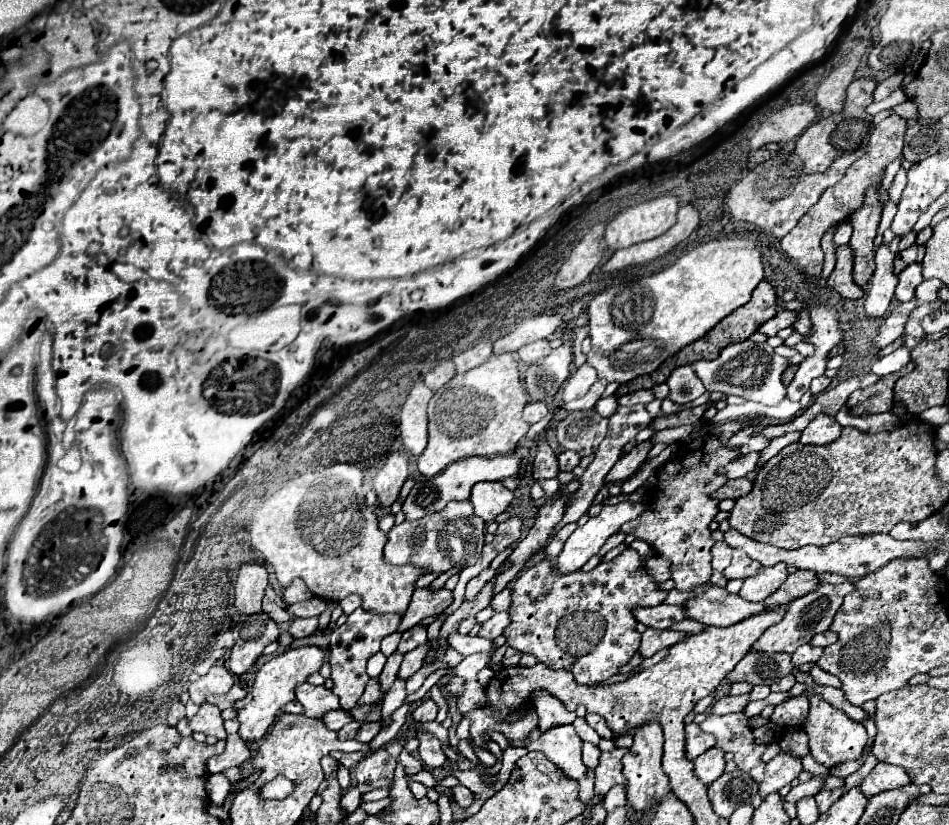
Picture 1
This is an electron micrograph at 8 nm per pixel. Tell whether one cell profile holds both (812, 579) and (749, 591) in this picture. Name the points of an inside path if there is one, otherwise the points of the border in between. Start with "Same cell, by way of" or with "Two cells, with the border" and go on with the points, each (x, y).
Two cells, with the border (764, 601), (771, 594), (774, 594), (783, 585), (783, 582), (785, 582), (785, 580), (789, 577), (789, 574)

